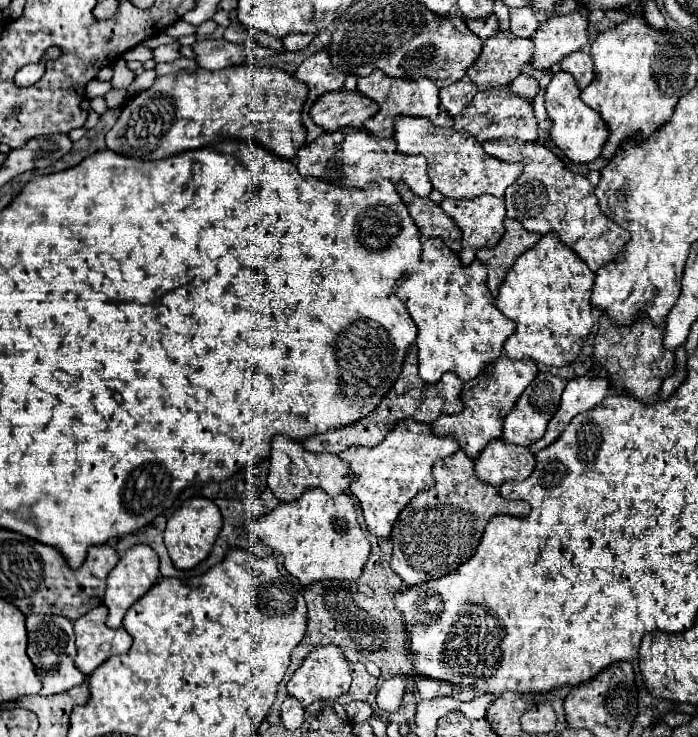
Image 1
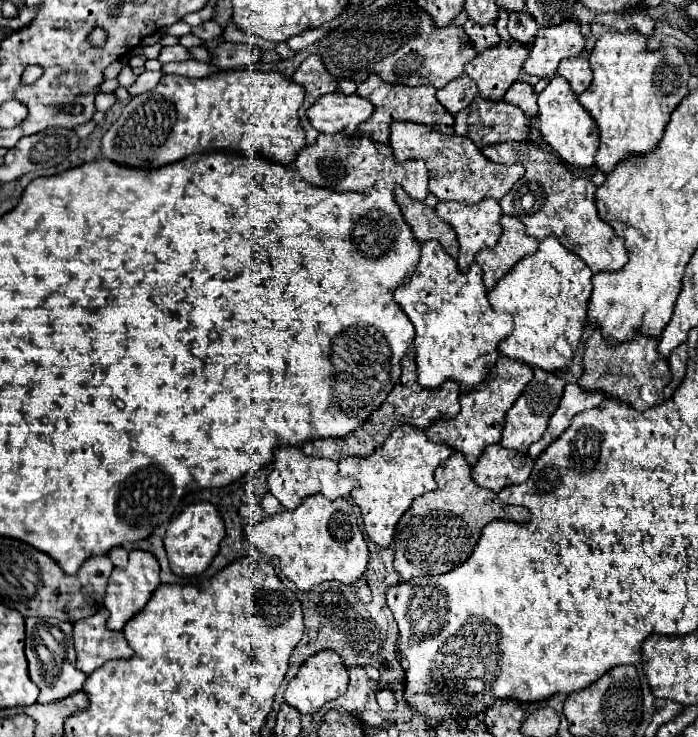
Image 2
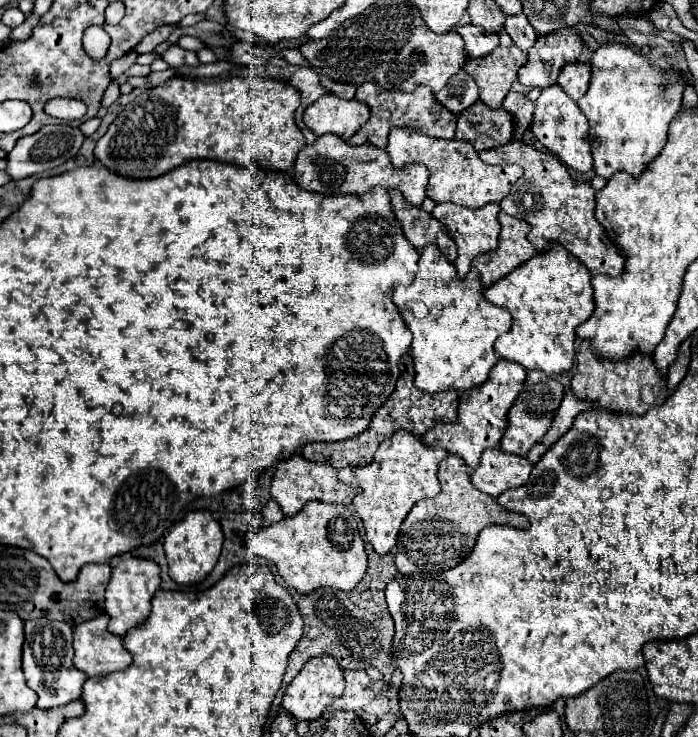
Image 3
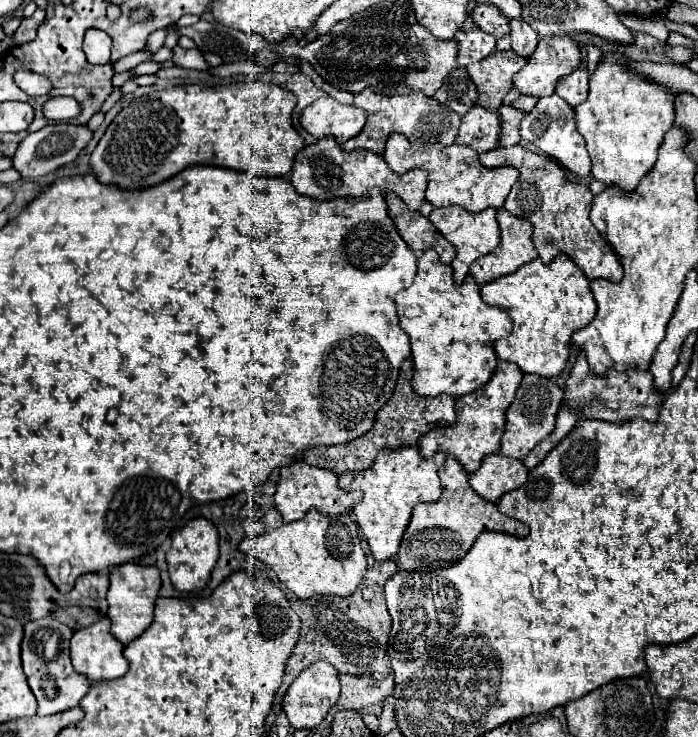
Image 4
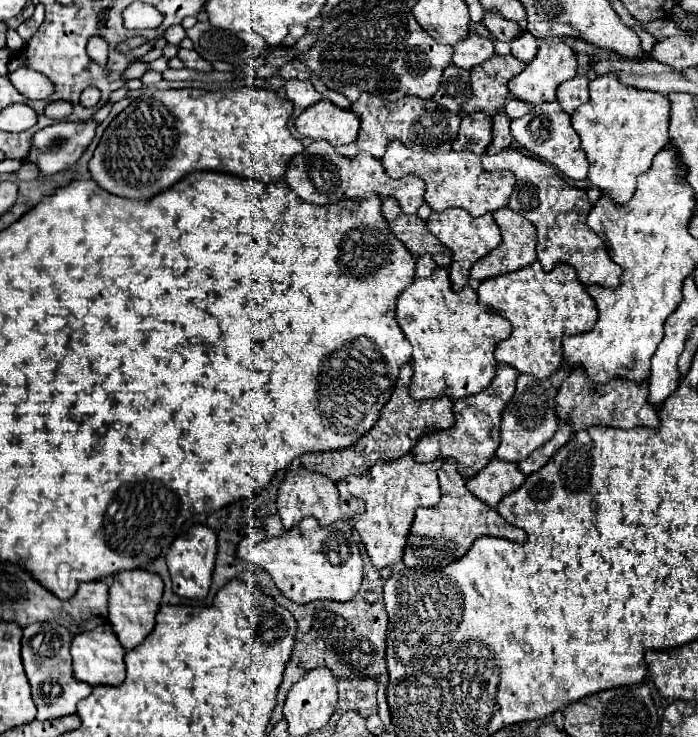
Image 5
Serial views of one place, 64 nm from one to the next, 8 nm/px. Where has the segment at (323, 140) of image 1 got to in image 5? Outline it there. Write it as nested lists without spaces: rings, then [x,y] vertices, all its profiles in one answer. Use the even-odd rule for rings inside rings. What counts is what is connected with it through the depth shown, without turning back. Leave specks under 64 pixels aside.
[[[312,142],[302,154],[292,158],[286,170],[286,184],[296,192],[298,198],[318,206],[340,200],[365,200],[374,195],[394,198],[404,214],[416,214],[416,210],[424,204],[424,182],[420,182],[420,178],[388,178],[380,160],[372,158],[370,154],[358,154],[354,160],[338,156],[334,154],[334,148],[328,146],[328,142]]]

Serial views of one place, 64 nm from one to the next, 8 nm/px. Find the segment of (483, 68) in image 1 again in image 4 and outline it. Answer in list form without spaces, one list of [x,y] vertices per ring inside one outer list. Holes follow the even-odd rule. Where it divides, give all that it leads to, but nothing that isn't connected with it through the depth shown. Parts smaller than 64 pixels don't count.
[[[513,53],[507,62],[497,63],[499,66],[493,66],[492,62],[491,60],[483,60],[481,63],[484,65],[484,72],[468,70],[468,74],[478,90],[476,106],[496,112],[502,106],[504,96],[512,88],[512,77],[524,67],[526,60]]]

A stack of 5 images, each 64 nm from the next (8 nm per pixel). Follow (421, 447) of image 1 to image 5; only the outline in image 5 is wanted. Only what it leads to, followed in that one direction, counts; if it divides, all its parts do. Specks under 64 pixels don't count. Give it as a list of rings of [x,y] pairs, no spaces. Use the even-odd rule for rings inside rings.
[[[406,454],[404,458],[398,458],[396,462],[378,462],[368,470],[364,476],[348,476],[344,482],[338,484],[338,490],[342,490],[340,496],[342,502],[350,498],[364,500],[366,512],[356,514],[354,518],[354,530],[360,534],[360,542],[364,544],[370,562],[374,568],[386,568],[402,560],[404,546],[408,540],[408,532],[414,520],[414,512],[420,506],[432,508],[440,502],[440,484],[436,470],[442,466],[442,460],[418,464],[414,462],[412,454]]]

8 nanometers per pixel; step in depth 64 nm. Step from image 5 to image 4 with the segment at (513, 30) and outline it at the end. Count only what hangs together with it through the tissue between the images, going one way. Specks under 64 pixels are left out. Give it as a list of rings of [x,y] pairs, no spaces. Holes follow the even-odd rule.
[[[476,6],[472,12],[474,22],[488,34],[496,36],[498,40],[510,34],[510,20],[504,18],[504,14],[500,14],[500,10],[496,10],[496,6]]]

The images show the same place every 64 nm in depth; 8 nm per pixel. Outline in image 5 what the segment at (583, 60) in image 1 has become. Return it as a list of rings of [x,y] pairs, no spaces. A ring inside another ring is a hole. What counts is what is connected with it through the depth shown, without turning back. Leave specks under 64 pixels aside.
[[[584,74],[562,82],[558,88],[558,102],[566,114],[572,114],[580,104],[588,102],[588,78]]]

